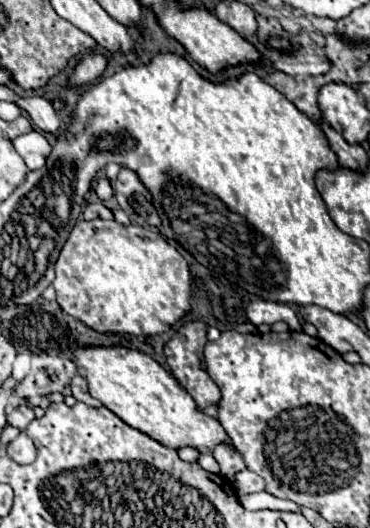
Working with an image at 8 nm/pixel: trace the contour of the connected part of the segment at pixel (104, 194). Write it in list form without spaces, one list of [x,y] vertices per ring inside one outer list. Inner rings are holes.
[[[107,178],[97,179],[94,190],[102,201],[109,200],[113,196],[113,189]]]

